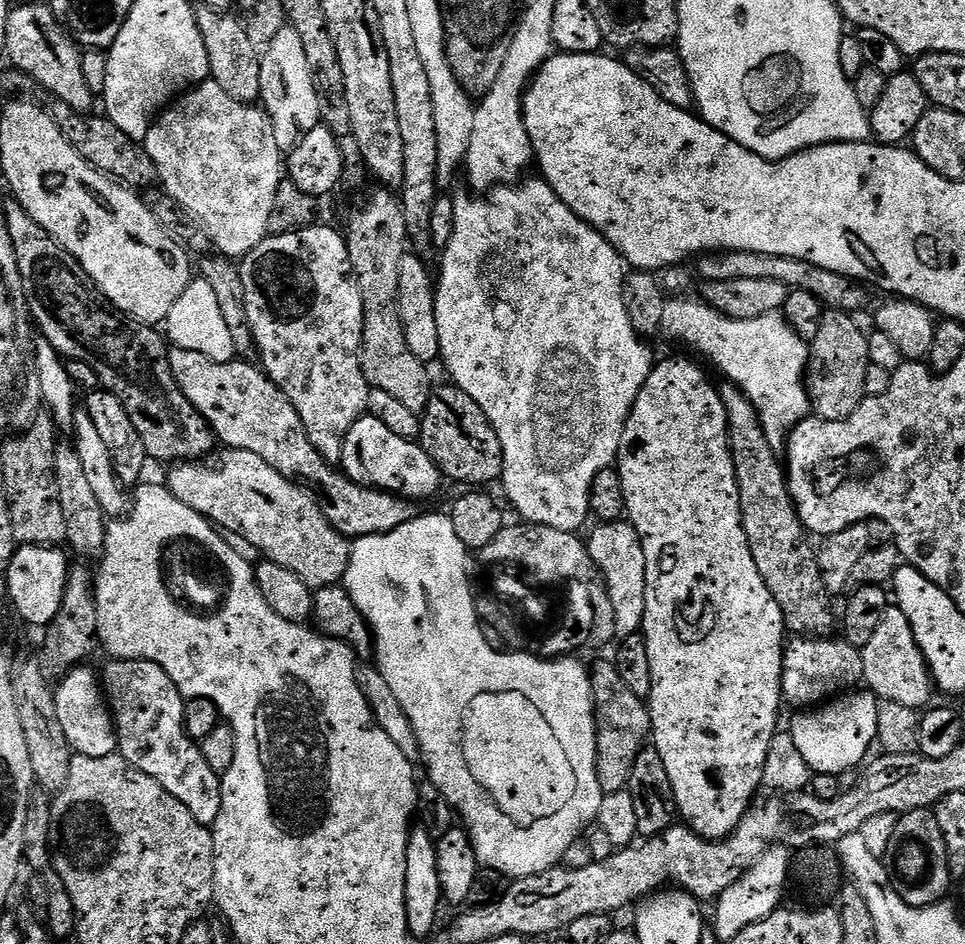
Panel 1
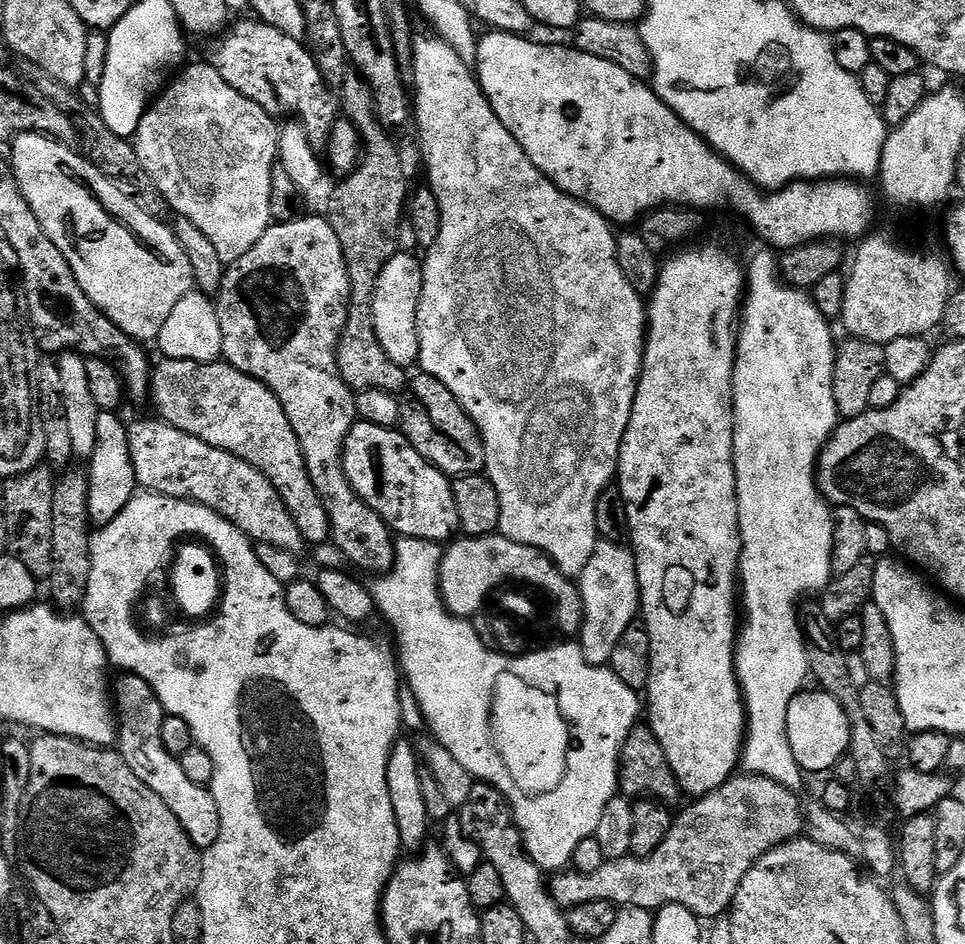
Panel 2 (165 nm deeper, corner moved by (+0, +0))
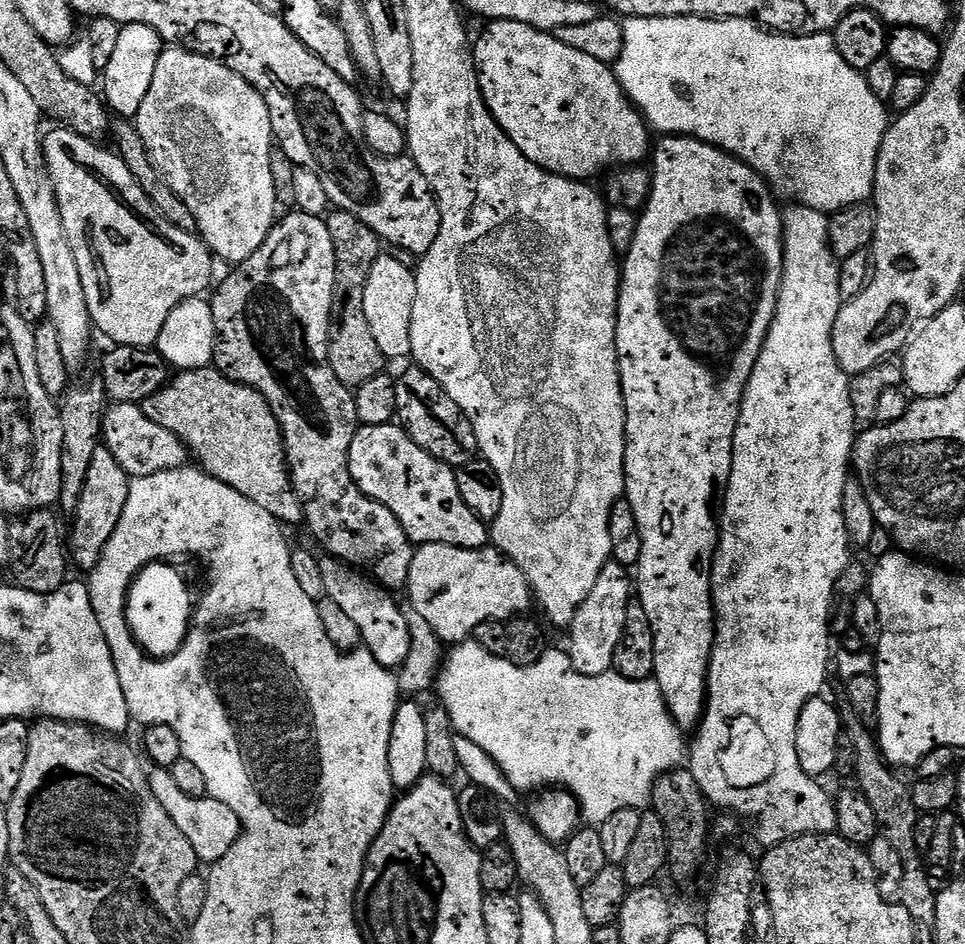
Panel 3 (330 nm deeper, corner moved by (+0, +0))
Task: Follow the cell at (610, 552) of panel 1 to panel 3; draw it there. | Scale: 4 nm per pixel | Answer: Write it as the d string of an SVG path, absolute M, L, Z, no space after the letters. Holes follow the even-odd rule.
M609 562L598 574L598 582L594 582L594 590L582 602L578 614L572 620L572 648L570 655L576 669L587 676L597 676L613 671L616 663L618 642L622 642L622 634L626 630L626 614L634 602L634 580L629 569L623 564Z

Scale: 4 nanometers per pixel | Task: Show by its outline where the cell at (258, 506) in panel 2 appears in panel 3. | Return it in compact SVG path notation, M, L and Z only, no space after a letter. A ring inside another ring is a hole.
M113 403L104 413L103 443L118 458L118 464L129 478L149 476L165 472L171 468L182 468L189 463L190 453L187 446L180 441L166 426L150 422L143 407L139 404Z

